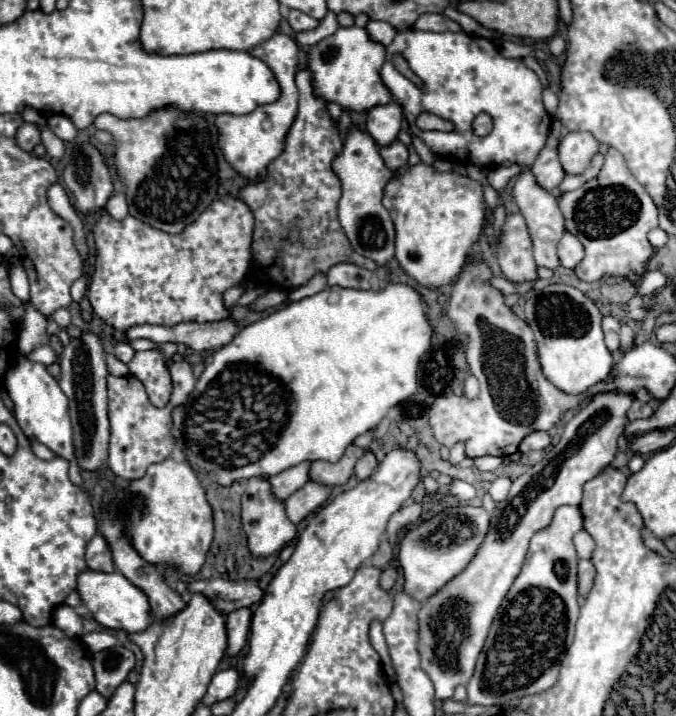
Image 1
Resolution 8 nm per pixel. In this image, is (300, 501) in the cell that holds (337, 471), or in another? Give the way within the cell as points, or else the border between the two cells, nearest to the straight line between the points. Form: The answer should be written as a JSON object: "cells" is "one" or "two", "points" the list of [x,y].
{"cells":"two","points":[[310,479],[316,480],[317,482],[322,482],[323,484],[328,484],[329,486],[332,486],[334,489]]}

